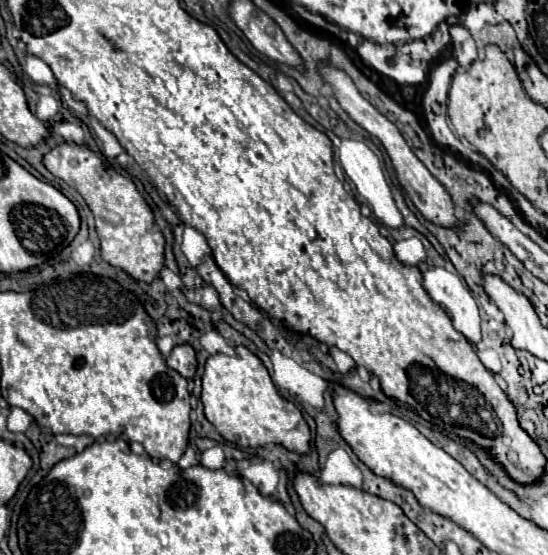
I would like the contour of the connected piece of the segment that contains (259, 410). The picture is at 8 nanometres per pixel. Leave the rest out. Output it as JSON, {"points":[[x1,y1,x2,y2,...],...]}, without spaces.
{"points":[[246,346,234,348,234,356,214,354,206,360,202,374,202,404,208,422,232,444,238,446,268,446,282,444,284,448,308,454,310,452,310,428,304,422,298,406,286,400,272,382,262,360]]}

